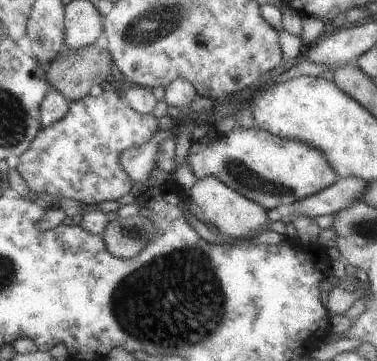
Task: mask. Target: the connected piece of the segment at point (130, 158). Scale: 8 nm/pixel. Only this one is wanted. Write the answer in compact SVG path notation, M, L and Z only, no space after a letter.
M175 129L170 131L158 130L147 142L142 145L125 149L120 156L120 165L125 169L127 176L135 183L146 183L152 170L157 168L156 153L158 147L168 137L176 134Z

